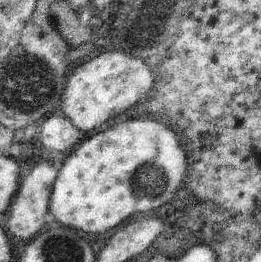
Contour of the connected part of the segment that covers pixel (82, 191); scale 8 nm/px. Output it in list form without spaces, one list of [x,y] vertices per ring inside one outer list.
[[[125,120],[82,140],[60,165],[48,211],[56,218],[55,225],[94,236],[117,228],[135,212],[148,212],[170,202],[187,172],[187,154],[169,126],[157,120]]]

